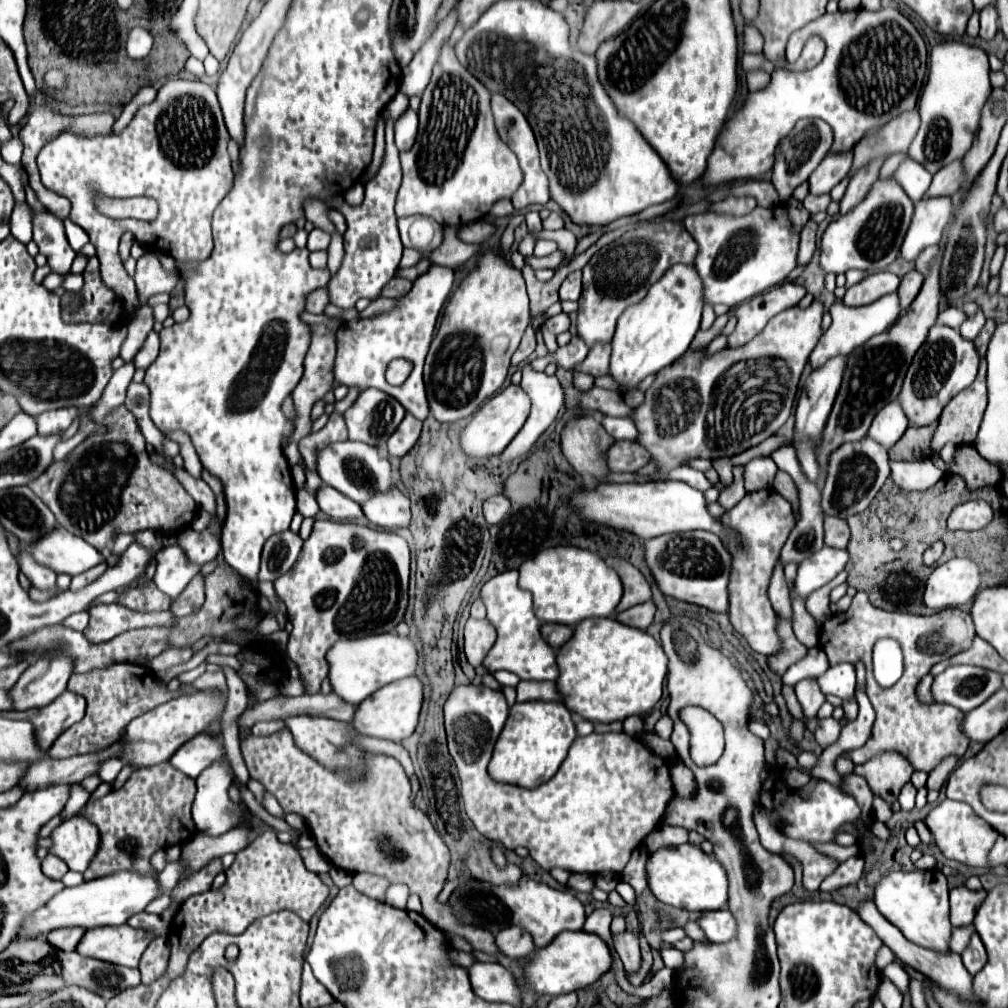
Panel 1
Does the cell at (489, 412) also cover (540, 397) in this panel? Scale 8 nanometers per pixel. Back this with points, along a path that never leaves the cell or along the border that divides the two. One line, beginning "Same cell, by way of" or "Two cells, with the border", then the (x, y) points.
Two cells, with the border (500, 455), (521, 431), (531, 411), (531, 399), (527, 391), (523, 390), (522, 385), (520, 385)

